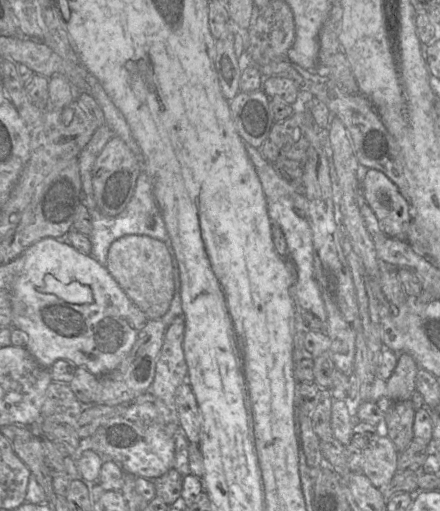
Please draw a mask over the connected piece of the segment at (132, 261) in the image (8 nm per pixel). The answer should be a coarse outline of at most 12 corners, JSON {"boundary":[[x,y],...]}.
{"boundary":[[123,236],[105,266],[149,320],[174,295],[163,241]]}

